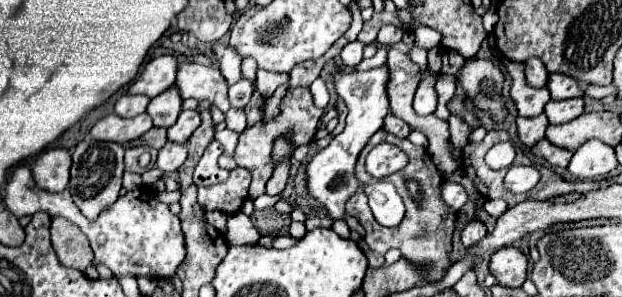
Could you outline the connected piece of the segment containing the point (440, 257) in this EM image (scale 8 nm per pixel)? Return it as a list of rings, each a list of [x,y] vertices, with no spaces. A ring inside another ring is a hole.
[[[379,129],[379,131],[369,139],[367,147],[359,153],[359,159],[357,159],[357,165],[355,165],[355,177],[357,177],[357,181],[361,183],[361,187],[359,187],[357,193],[353,193],[351,198],[346,202],[345,211],[348,215],[357,217],[359,223],[363,225],[363,229],[365,229],[365,241],[367,241],[367,245],[369,245],[369,249],[371,249],[371,251],[367,253],[369,265],[371,265],[371,267],[383,267],[383,265],[385,265],[385,253],[387,253],[391,247],[397,247],[397,249],[401,249],[403,257],[411,259],[413,263],[423,263],[423,265],[431,263],[431,265],[435,265],[435,269],[437,269],[439,273],[427,275],[429,281],[441,279],[441,277],[443,277],[443,271],[445,271],[445,269],[449,267],[449,263],[451,263],[451,259],[449,259],[449,249],[451,249],[451,233],[453,233],[453,225],[455,225],[457,213],[451,213],[451,209],[443,207],[443,201],[439,201],[439,185],[443,183],[443,177],[441,177],[441,173],[435,169],[429,153],[427,153],[427,149],[425,149],[425,147],[411,145],[409,141],[397,141],[395,135],[387,133],[385,129]],[[383,141],[387,141],[387,143],[397,143],[397,145],[409,155],[409,165],[407,165],[403,171],[387,177],[387,181],[395,185],[395,189],[399,191],[399,195],[401,195],[401,199],[403,199],[403,203],[405,203],[405,217],[403,217],[403,221],[401,221],[397,227],[383,227],[383,225],[379,225],[379,223],[375,221],[375,217],[373,217],[373,213],[371,213],[371,209],[369,209],[369,203],[367,203],[367,195],[365,195],[365,191],[363,191],[363,187],[367,187],[367,185],[371,185],[373,181],[377,181],[377,179],[373,179],[373,177],[369,177],[369,173],[365,171],[365,155],[371,151],[373,145],[383,143]]]

